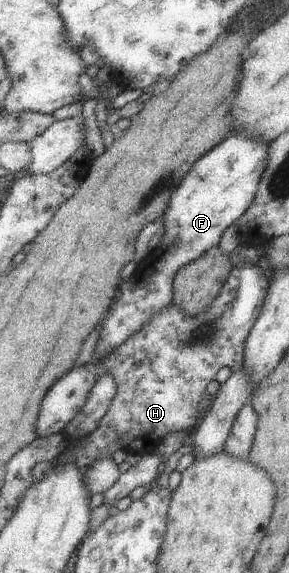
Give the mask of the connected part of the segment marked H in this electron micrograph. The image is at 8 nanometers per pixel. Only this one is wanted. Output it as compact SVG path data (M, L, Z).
M240 263L234 267L222 293L205 312L192 317L172 304L155 315L143 330L106 356L102 366L117 382L117 392L111 406L97 428L90 433L87 444L79 440L75 446L64 450L59 458L67 461L70 455L76 456L79 468L84 468L99 457L106 457L119 449L131 454L151 455L167 434L195 426L200 417L199 404L217 372L225 366L231 365L232 371L239 371L244 366L246 342L266 304L269 289L269 282L257 264Z

